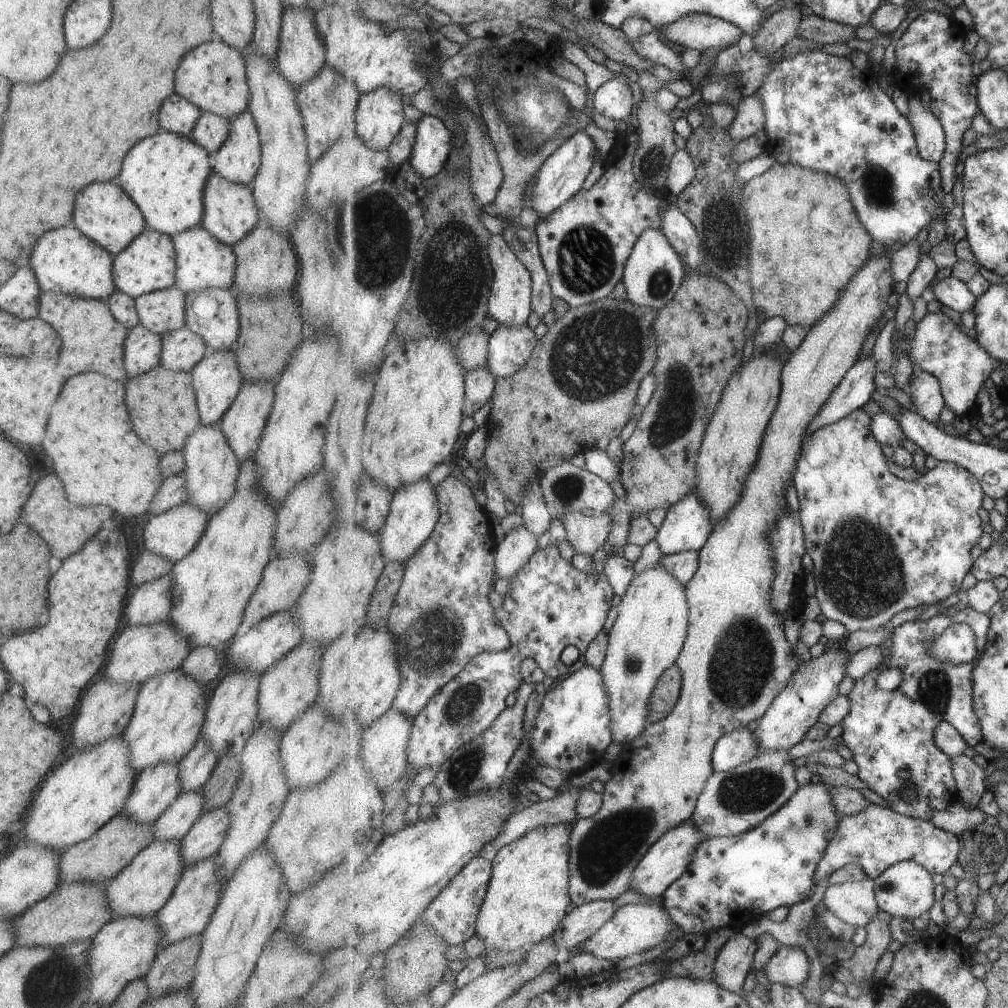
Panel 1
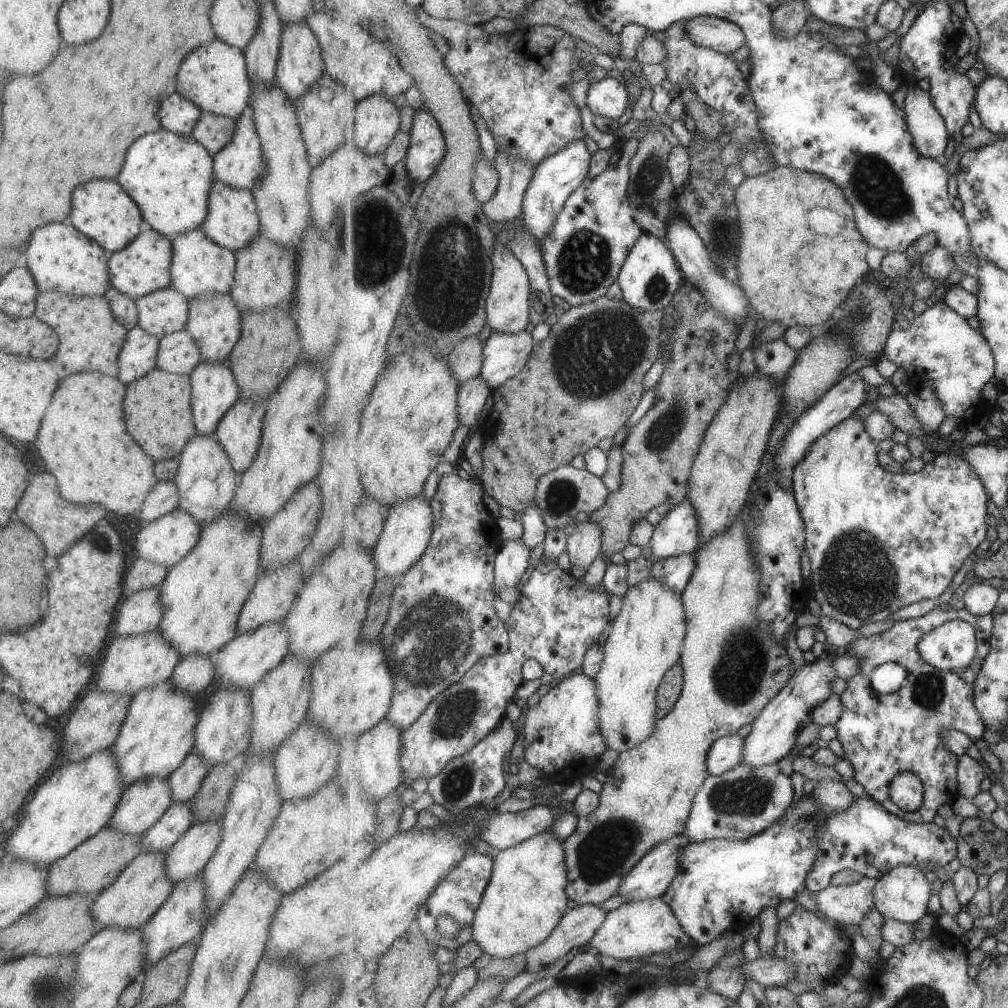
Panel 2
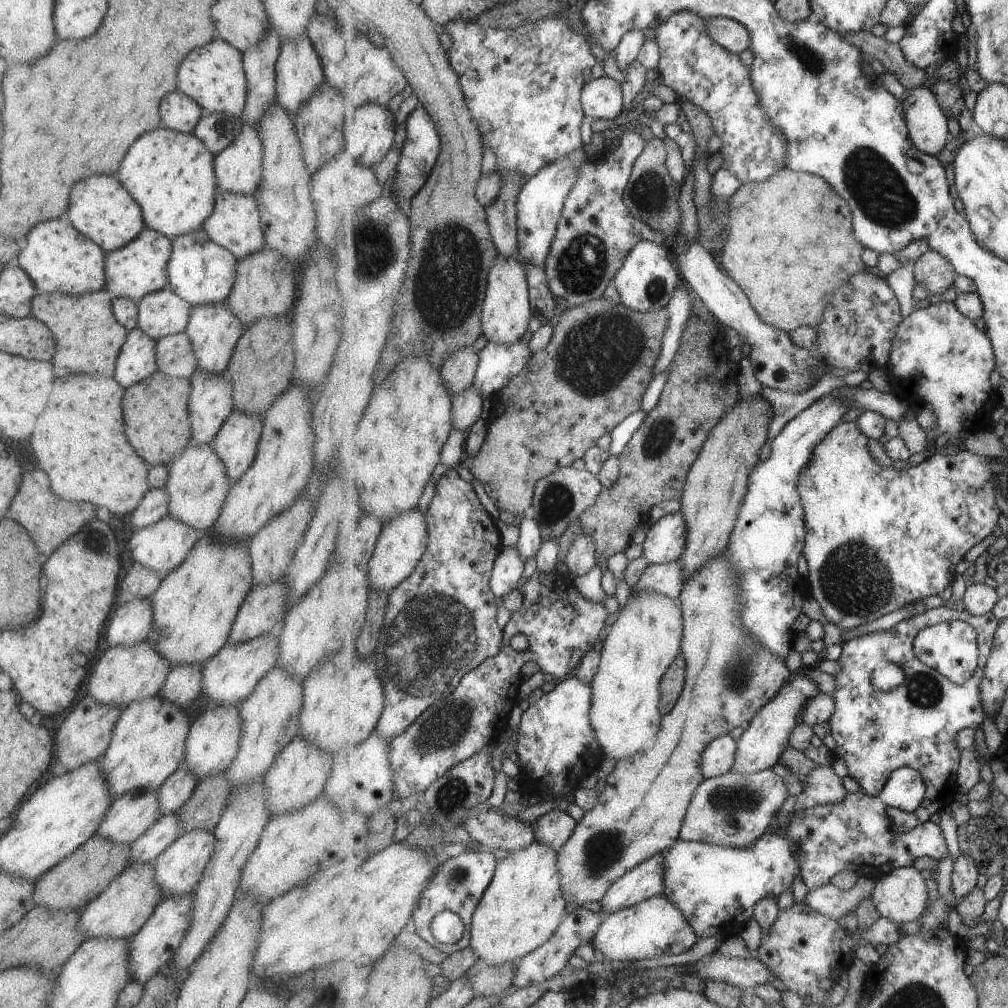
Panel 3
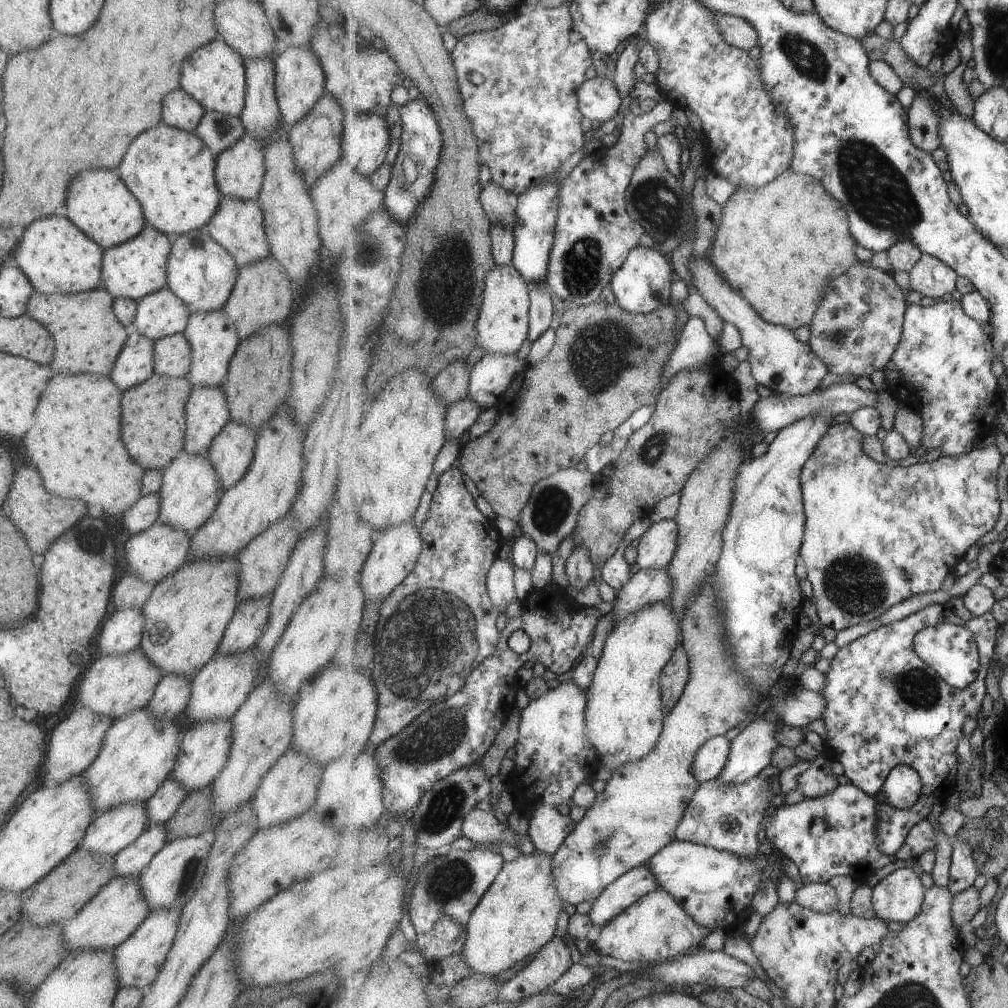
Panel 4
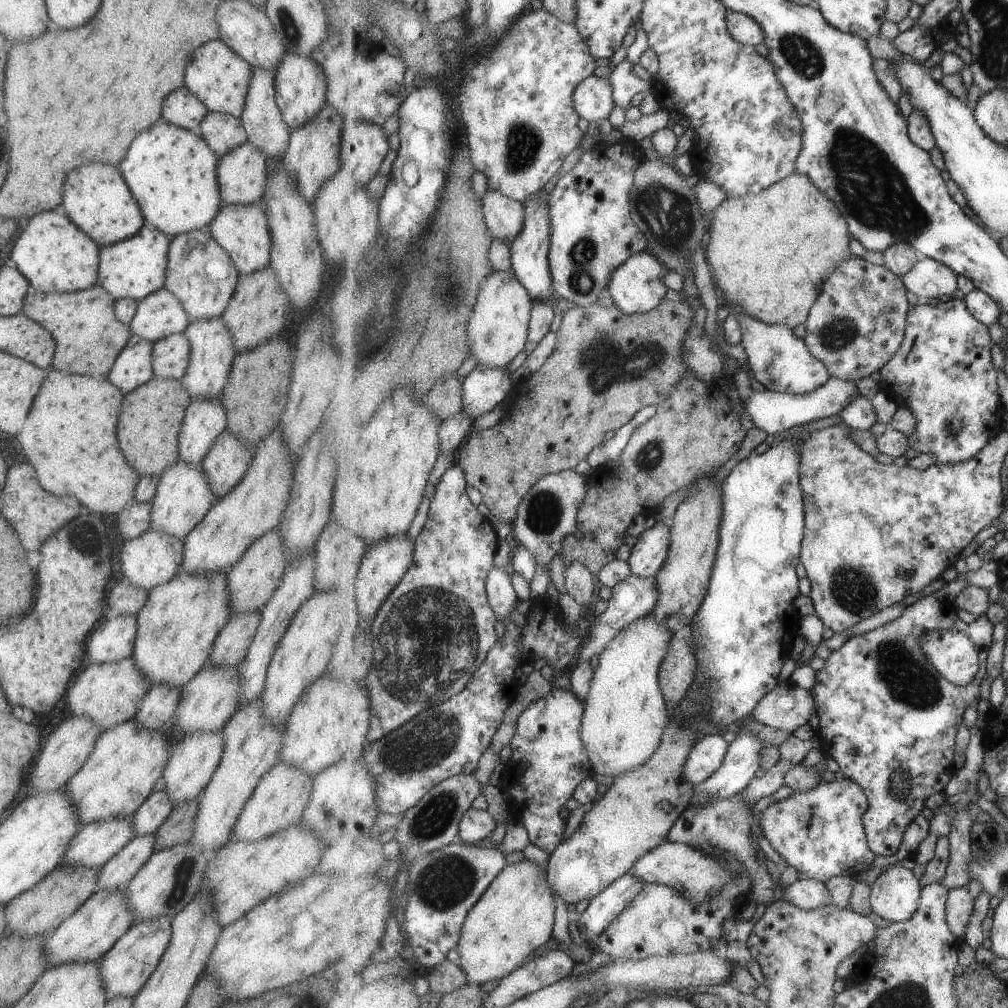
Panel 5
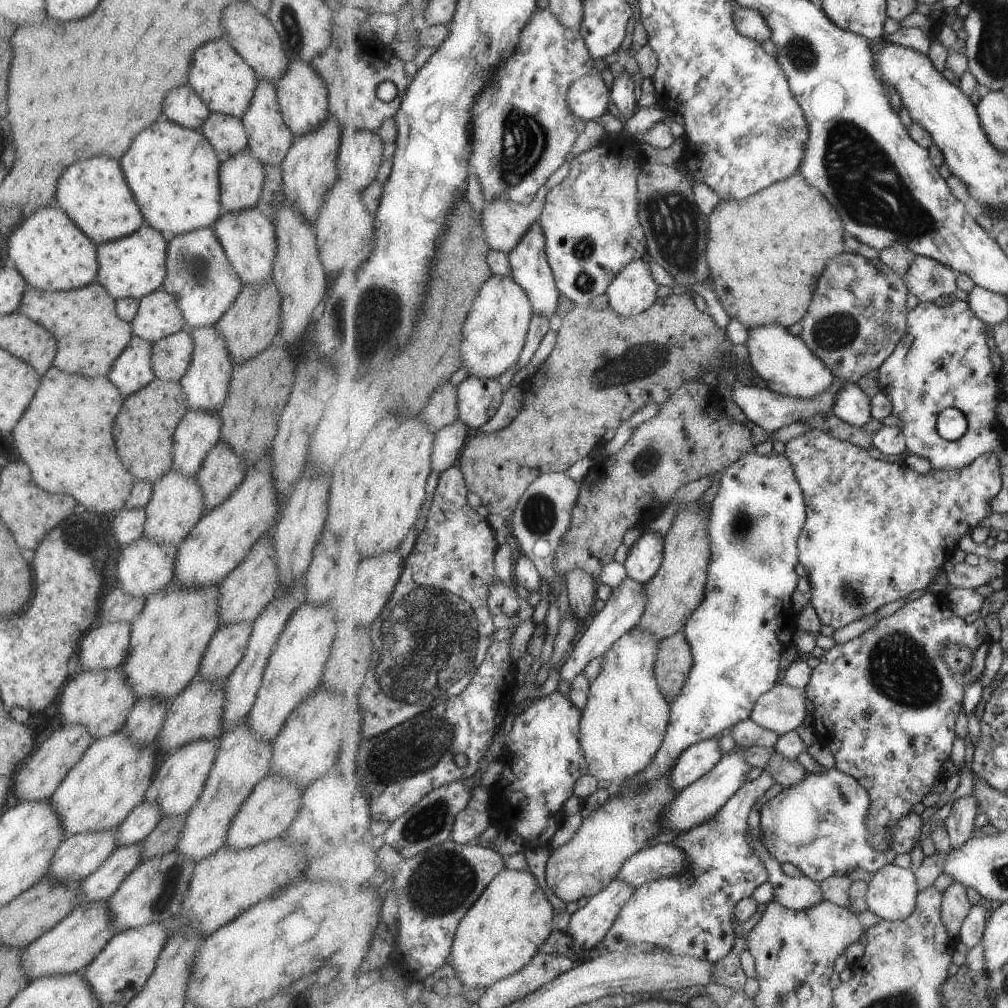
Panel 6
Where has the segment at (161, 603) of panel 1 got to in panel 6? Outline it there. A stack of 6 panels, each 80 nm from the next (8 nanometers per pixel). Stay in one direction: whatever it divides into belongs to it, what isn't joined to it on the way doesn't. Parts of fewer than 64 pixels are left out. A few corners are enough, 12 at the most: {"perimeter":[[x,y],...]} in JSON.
{"perimeter":[[101,624],[78,643],[84,670],[111,670],[129,651],[130,624]]}

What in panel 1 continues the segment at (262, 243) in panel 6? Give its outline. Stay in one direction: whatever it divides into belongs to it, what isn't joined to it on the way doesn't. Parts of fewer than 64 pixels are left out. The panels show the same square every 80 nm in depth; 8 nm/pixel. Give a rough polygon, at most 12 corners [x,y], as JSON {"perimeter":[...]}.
{"perimeter":[[206,178],[201,226],[233,246],[261,218],[252,185]]}

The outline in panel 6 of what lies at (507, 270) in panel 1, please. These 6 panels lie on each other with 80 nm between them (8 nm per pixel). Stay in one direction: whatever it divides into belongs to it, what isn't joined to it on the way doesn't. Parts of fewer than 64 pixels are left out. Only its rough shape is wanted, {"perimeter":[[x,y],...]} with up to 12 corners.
{"perimeter":[[493,276],[463,328],[477,378],[517,365],[534,310],[512,276]]}

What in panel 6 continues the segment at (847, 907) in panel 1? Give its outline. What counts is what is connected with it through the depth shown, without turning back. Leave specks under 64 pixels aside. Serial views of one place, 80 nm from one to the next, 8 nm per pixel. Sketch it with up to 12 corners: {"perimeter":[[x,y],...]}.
{"perimeter":[[761,839],[750,844],[767,870],[774,899],[791,910],[824,901],[823,890],[803,874],[791,878]]}

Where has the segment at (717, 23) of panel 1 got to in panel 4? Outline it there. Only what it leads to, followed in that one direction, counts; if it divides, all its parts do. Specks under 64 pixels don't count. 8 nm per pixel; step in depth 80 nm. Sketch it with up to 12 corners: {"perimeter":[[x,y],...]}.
{"perimeter":[[718,15],[724,39],[744,51],[758,46],[757,29],[744,18]]}

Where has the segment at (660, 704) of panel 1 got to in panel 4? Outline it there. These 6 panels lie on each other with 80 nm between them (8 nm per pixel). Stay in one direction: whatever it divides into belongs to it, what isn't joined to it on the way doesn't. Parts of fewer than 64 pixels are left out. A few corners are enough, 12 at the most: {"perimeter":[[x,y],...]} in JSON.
{"perimeter":[[681,641],[661,675],[664,711],[680,702],[689,682],[689,655]]}

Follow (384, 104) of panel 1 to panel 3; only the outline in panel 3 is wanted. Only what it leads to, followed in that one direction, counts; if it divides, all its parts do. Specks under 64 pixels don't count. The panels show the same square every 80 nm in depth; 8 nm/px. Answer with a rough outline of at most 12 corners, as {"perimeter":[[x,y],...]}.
{"perimeter":[[367,103],[344,119],[341,152],[377,166],[395,142],[395,116]]}

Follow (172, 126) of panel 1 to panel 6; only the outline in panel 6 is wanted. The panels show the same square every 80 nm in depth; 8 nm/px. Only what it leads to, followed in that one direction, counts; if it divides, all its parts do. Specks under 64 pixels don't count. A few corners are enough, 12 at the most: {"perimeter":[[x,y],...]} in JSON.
{"perimeter":[[188,85],[169,90],[162,117],[200,131],[209,114]]}

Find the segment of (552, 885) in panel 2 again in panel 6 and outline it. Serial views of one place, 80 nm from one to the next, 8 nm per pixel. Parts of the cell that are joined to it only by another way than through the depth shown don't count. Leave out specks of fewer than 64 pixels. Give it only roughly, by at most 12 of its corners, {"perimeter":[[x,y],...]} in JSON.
{"perimeter":[[502,871],[461,920],[465,990],[525,968],[555,910],[531,872]]}

